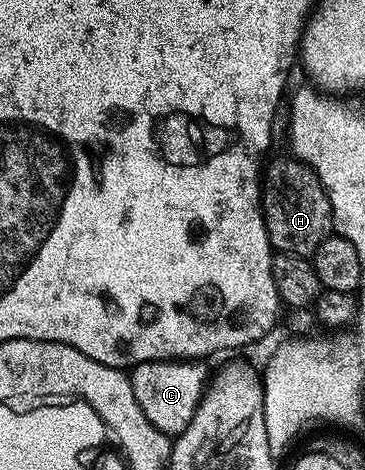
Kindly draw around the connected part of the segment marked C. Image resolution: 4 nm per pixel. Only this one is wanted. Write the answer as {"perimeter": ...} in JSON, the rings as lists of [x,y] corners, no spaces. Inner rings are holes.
{"perimeter":[[[148,360],[142,364],[134,364],[128,373],[131,390],[135,390],[135,402],[139,402],[139,410],[143,410],[143,414],[147,414],[151,426],[158,428],[164,436],[176,438],[183,430],[187,430],[207,387],[207,375],[205,376],[203,365],[204,363],[201,362],[182,362],[179,360]]]}

